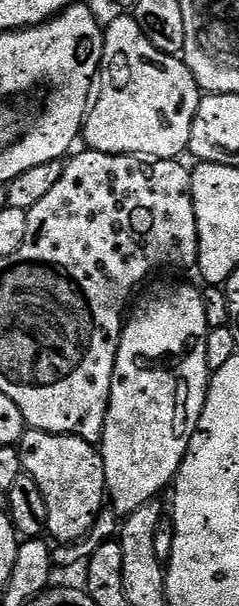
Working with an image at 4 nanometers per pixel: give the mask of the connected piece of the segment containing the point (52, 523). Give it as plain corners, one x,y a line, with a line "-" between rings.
27,429
20,449
23,471
36,480
44,495
44,504
48,504
46,534
58,544
78,543
96,524
108,502
104,460
99,447
71,434

